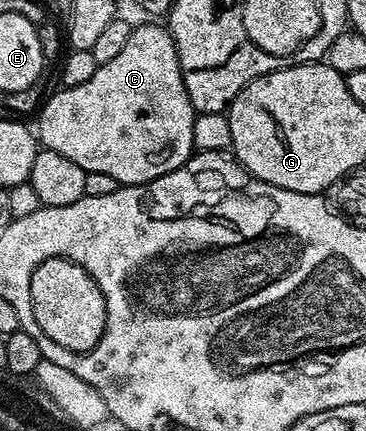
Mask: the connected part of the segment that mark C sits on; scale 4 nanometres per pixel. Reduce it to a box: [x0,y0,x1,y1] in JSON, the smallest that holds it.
[36,25,196,186]

